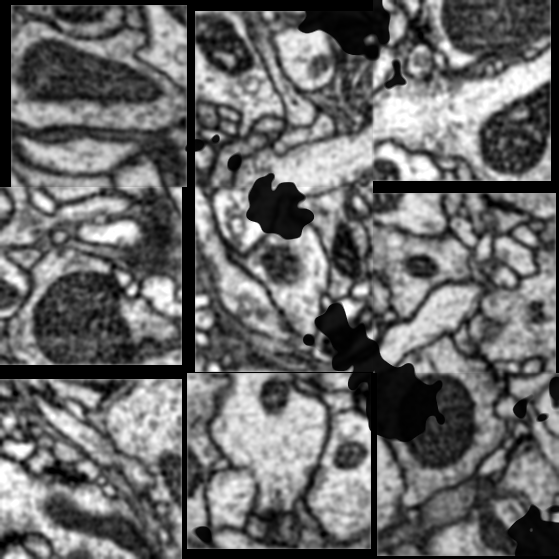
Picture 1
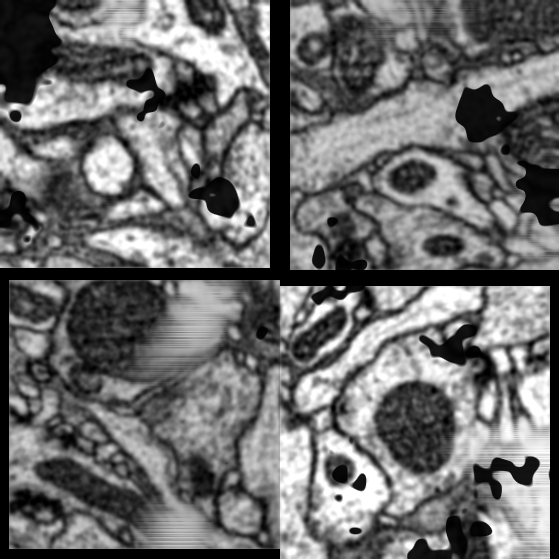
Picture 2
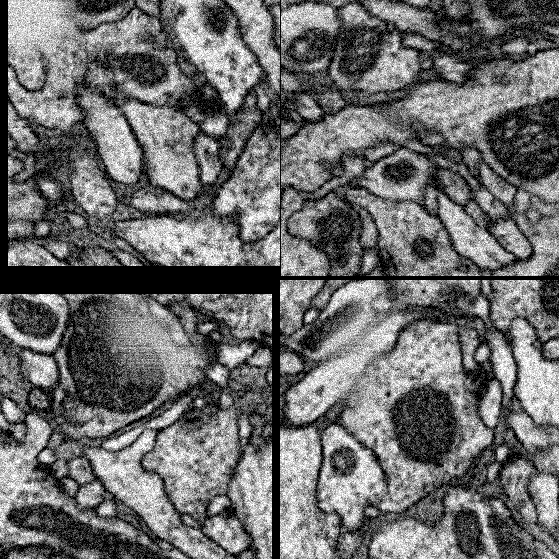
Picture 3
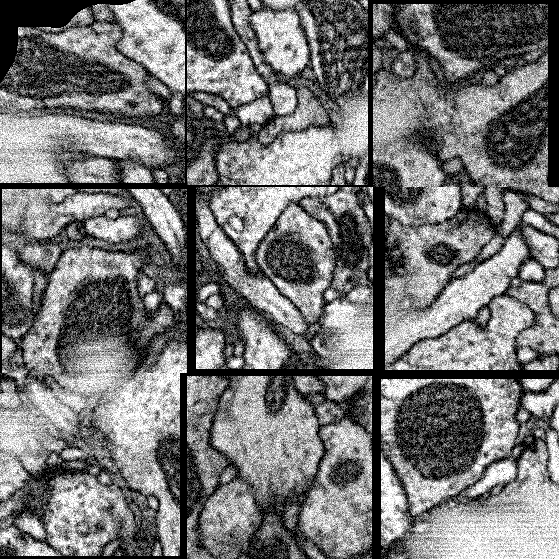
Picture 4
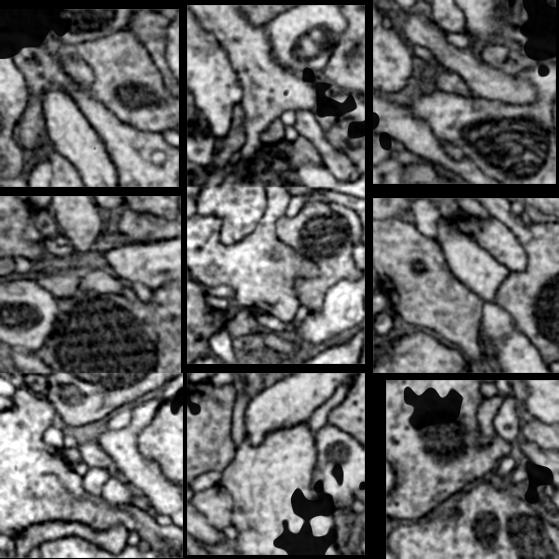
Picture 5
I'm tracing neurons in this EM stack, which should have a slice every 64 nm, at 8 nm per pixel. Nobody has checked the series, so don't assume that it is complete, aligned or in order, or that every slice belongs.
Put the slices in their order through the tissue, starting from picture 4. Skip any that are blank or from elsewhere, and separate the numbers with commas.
4, 1, 2, 3, 5

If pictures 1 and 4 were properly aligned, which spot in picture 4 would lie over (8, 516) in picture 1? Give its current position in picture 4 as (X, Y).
(2, 503)

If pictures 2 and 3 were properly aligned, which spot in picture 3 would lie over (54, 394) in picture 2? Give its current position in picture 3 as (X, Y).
(41, 424)

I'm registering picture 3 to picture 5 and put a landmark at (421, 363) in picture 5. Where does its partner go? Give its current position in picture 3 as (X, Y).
(417, 345)

